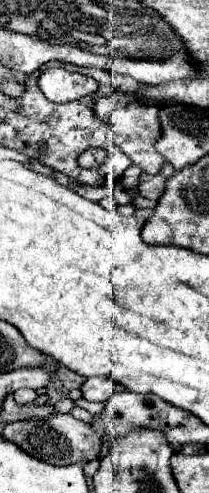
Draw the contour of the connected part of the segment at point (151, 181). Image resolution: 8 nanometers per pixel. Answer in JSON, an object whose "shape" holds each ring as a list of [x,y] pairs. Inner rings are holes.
{"shape":[[[169,163],[163,165],[163,169],[157,173],[157,175],[147,175],[143,173],[141,175],[141,181],[139,181],[139,195],[141,197],[147,197],[147,199],[159,199],[165,191],[165,181],[169,179],[169,175],[173,175],[173,167]]]}

